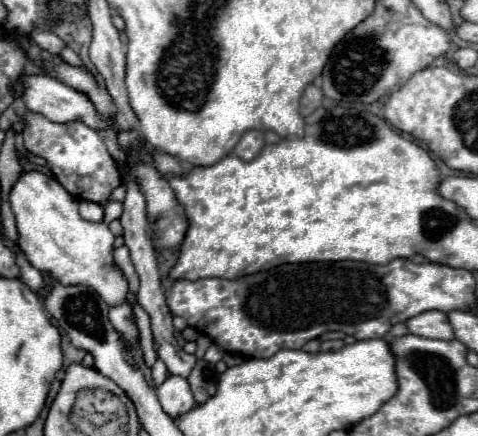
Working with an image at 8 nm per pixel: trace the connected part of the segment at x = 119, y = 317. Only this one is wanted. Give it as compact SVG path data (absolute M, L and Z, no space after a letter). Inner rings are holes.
M127 301L121 303L121 305L111 307L109 321L127 345L137 345L139 343L139 329L135 325L133 311L131 311L131 305Z

